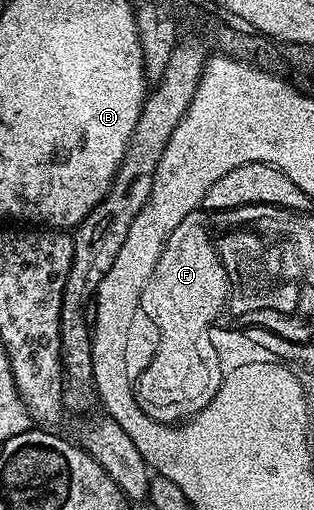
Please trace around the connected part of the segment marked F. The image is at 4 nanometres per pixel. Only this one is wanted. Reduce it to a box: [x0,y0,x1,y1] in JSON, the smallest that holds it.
[135,210,226,425]

